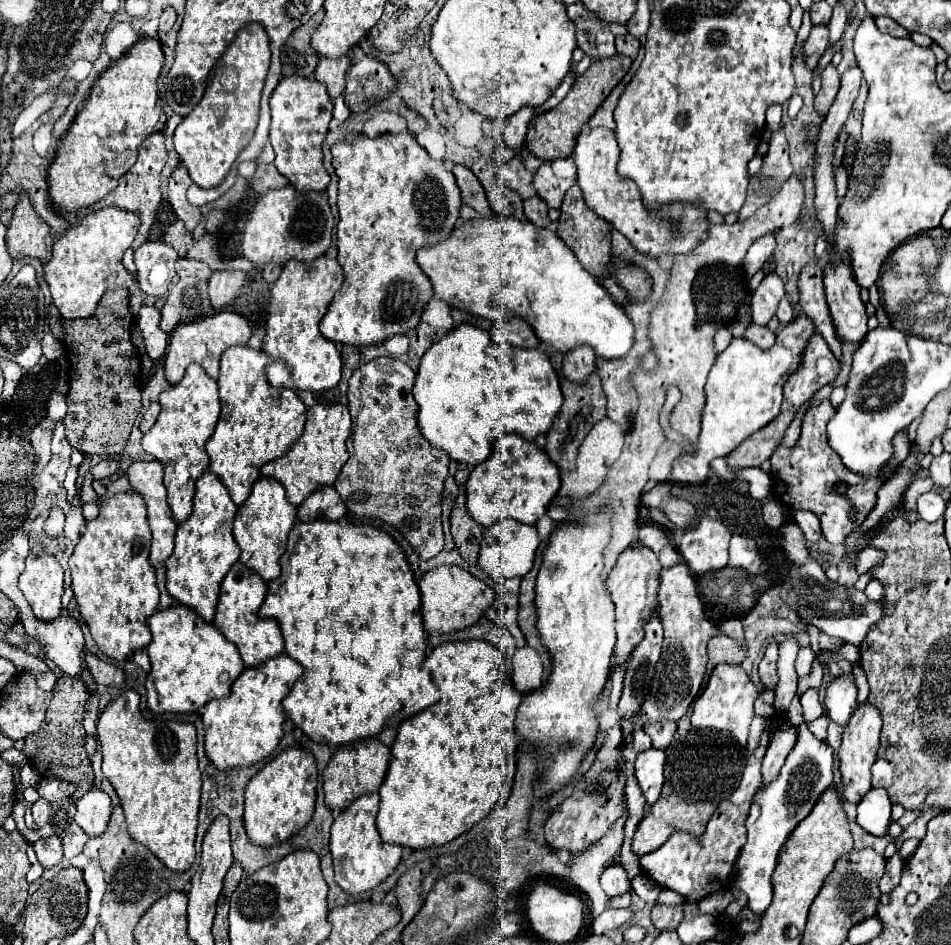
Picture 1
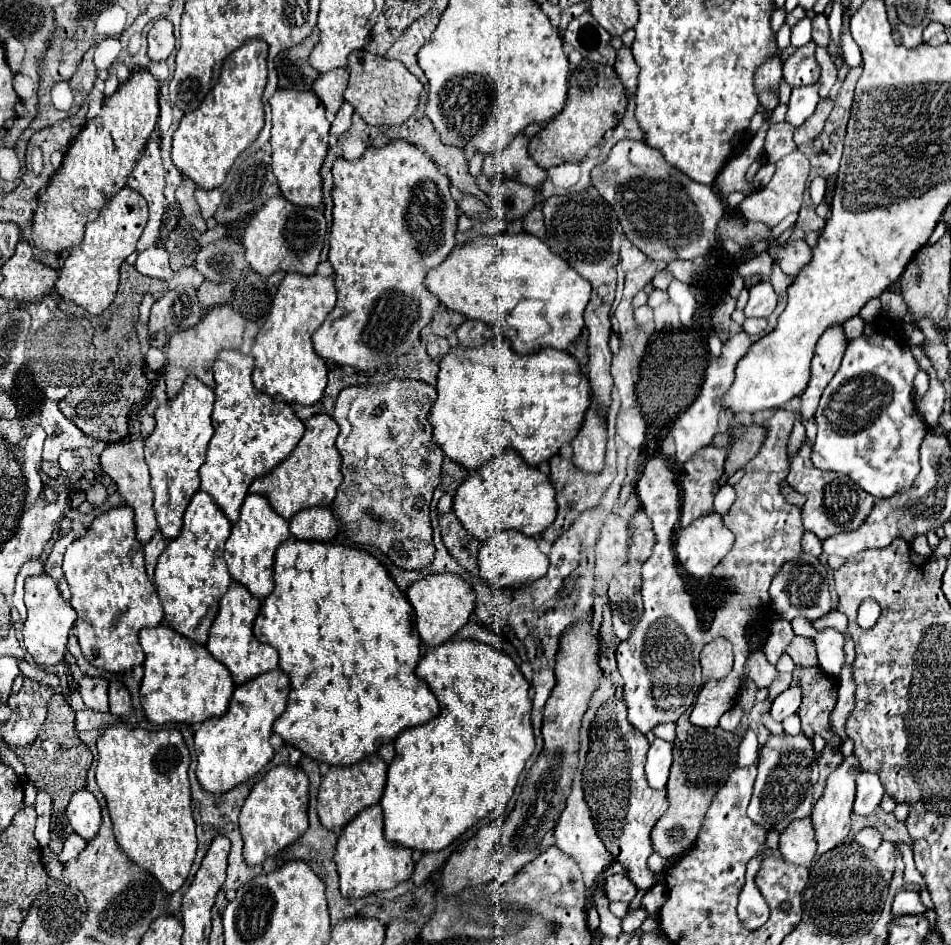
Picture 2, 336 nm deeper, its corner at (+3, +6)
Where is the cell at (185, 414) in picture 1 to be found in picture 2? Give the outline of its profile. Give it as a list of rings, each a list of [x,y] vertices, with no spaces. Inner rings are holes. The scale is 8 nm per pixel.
[[[195,376],[187,378],[181,392],[155,410],[157,426],[155,432],[145,440],[145,462],[151,472],[151,488],[155,494],[153,508],[159,530],[167,542],[181,534],[185,508],[199,490],[199,468],[205,462],[207,446],[213,436],[213,400],[213,388],[205,386],[201,380],[195,380]]]

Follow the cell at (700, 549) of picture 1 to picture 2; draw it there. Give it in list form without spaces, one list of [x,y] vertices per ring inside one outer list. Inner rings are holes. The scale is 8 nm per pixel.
[[[707,514],[677,532],[675,552],[683,568],[695,578],[711,576],[713,568],[733,546],[733,534],[719,514]]]

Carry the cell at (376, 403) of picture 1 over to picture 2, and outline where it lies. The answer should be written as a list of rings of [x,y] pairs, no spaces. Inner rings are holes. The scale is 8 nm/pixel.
[[[391,380],[381,388],[349,386],[335,400],[333,420],[339,424],[337,450],[343,458],[341,472],[345,476],[331,504],[343,534],[361,546],[379,548],[395,566],[403,570],[421,570],[433,562],[433,530],[429,522],[429,506],[433,490],[439,484],[443,450],[433,444],[433,426],[429,422],[431,406],[437,390],[417,380]]]

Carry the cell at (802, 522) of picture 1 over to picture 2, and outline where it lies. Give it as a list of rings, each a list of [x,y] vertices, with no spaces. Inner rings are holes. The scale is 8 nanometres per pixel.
[[[805,532],[803,540],[801,540],[801,548],[803,548],[805,554],[811,554],[811,556],[819,558],[819,554],[821,554],[821,540],[817,540],[815,534]]]

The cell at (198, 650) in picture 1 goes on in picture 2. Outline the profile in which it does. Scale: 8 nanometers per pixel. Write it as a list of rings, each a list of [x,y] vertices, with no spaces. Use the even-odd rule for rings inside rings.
[[[165,624],[157,628],[145,628],[139,632],[139,644],[145,652],[143,680],[141,680],[141,704],[153,724],[181,722],[181,724],[201,724],[209,718],[223,716],[227,712],[229,700],[233,696],[235,684],[205,646],[179,636]]]

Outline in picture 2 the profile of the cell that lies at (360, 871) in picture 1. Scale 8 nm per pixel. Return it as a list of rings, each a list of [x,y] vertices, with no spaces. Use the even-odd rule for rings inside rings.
[[[369,806],[359,812],[343,830],[335,848],[335,862],[341,880],[341,894],[345,898],[363,898],[367,894],[395,888],[413,874],[411,850],[391,844],[383,838],[383,812],[381,806]]]

